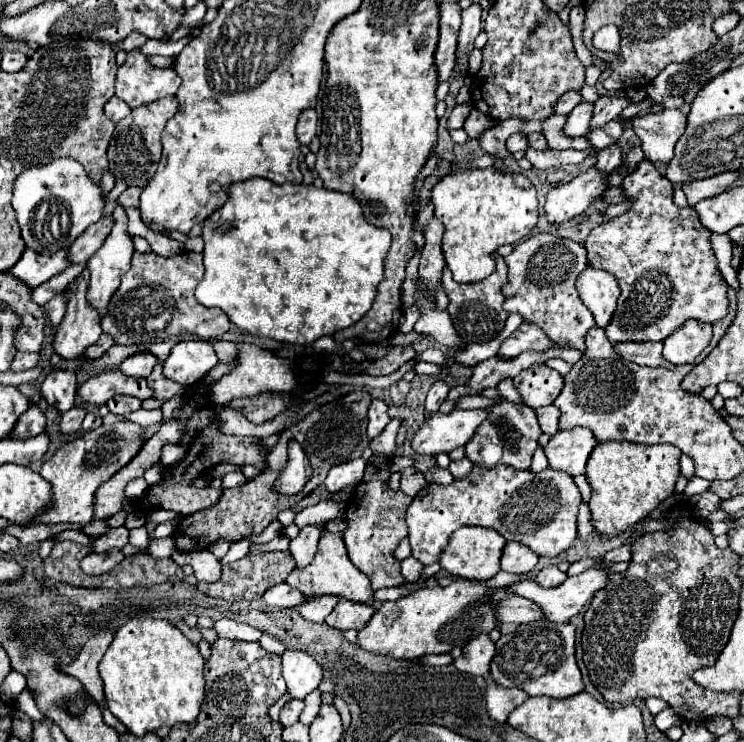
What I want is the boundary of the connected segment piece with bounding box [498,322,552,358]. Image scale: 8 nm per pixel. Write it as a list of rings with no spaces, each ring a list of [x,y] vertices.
[[[522,322],[520,328],[502,342],[498,356],[514,358],[524,350],[546,350],[546,346],[552,346],[550,338],[546,338],[546,334],[538,330],[538,326],[530,326],[528,322]]]

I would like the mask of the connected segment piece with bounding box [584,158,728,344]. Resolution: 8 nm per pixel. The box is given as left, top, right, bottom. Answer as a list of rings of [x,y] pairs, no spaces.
[[[644,158],[636,166],[636,170],[626,176],[626,182],[622,184],[624,184],[626,196],[634,198],[634,206],[626,214],[612,218],[610,222],[594,228],[584,244],[588,250],[588,262],[616,276],[622,290],[614,318],[604,328],[610,342],[614,344],[630,342],[630,340],[658,342],[670,336],[684,320],[694,318],[708,324],[720,320],[728,310],[728,298],[726,298],[728,286],[718,272],[716,256],[708,242],[710,230],[706,230],[706,226],[698,222],[698,214],[694,214],[692,206],[678,208],[672,202],[674,184],[668,178],[664,178],[650,160]]]

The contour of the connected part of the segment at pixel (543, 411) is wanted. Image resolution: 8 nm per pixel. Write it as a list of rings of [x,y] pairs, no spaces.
[[[546,406],[546,408],[538,408],[536,410],[538,414],[538,422],[540,422],[540,428],[542,432],[554,436],[558,432],[558,418],[560,418],[560,410],[556,406]]]

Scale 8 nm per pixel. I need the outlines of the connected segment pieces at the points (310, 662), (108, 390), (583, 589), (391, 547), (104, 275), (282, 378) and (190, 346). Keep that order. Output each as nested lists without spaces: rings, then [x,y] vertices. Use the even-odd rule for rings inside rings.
[[[286,650],[282,654],[282,676],[292,698],[304,698],[318,688],[322,668],[314,658],[302,650]]]
[[[118,368],[104,370],[104,372],[88,378],[78,388],[78,396],[80,396],[82,404],[88,408],[98,408],[98,406],[106,404],[110,398],[114,398],[116,394],[136,396],[140,400],[152,398],[152,390],[146,386],[144,378],[124,376]]]
[[[594,566],[578,576],[568,576],[560,586],[556,588],[544,588],[540,586],[534,578],[526,578],[526,580],[516,580],[514,584],[510,584],[510,590],[522,598],[528,598],[532,602],[538,604],[538,608],[542,610],[544,618],[550,622],[566,622],[570,620],[574,614],[578,614],[582,610],[582,606],[608,582],[608,572],[600,566]]]
[[[372,456],[366,466],[366,474],[362,482],[354,488],[348,506],[346,506],[346,530],[342,532],[348,556],[352,564],[362,570],[370,582],[372,590],[380,588],[390,588],[390,586],[404,586],[406,580],[400,572],[400,560],[394,558],[394,550],[400,546],[400,542],[408,536],[408,526],[404,522],[406,510],[412,502],[410,496],[404,492],[394,492],[390,488],[384,488],[382,482],[388,480],[390,470],[388,470],[390,460]]]
[[[116,208],[114,214],[114,226],[112,226],[112,232],[108,234],[106,242],[102,244],[102,248],[86,262],[86,268],[90,270],[90,286],[88,286],[88,294],[86,298],[90,300],[90,304],[94,308],[98,308],[98,312],[102,314],[102,310],[106,310],[108,302],[110,302],[110,296],[114,294],[114,290],[120,286],[120,278],[130,270],[130,258],[134,254],[134,244],[132,244],[132,236],[128,232],[128,216],[126,216],[126,210],[124,208]]]
[[[242,344],[238,350],[238,366],[222,376],[210,390],[210,400],[218,406],[230,404],[236,398],[254,398],[262,392],[292,392],[298,386],[296,370],[292,372],[292,360],[284,360],[274,356],[268,350],[262,350],[254,344]]]
[[[188,340],[178,342],[168,360],[164,362],[164,374],[176,380],[182,386],[192,386],[202,374],[212,370],[218,364],[218,356],[210,342],[206,340]]]

